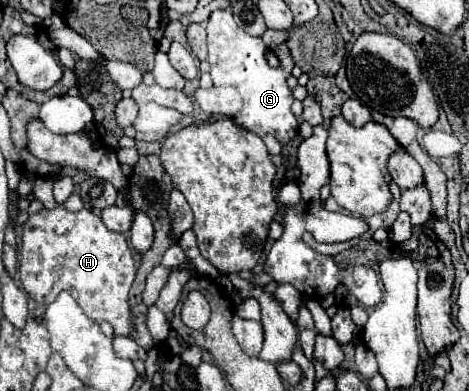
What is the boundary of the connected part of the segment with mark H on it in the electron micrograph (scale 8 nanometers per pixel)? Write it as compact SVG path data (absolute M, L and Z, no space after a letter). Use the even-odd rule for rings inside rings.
M63 205L55 209L41 209L39 213L31 215L23 225L19 275L25 291L39 305L49 305L55 301L55 297L61 291L69 291L89 319L93 319L95 323L99 323L99 319L109 321L113 325L115 337L131 337L135 327L133 327L131 309L129 309L129 289L133 285L135 273L137 273L135 261L125 235L109 231L103 225L101 217L93 215L89 209L81 209L77 213L67 211Z

